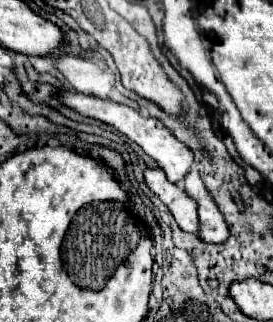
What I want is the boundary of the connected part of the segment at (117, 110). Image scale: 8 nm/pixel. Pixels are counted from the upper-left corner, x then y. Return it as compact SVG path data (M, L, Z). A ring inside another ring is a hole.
M68 88L60 90L58 96L68 108L72 108L72 110L88 116L88 118L96 118L100 122L106 122L106 124L114 126L116 130L120 130L124 136L128 136L132 142L136 142L150 158L154 158L158 162L158 166L166 172L166 178L170 182L174 182L174 184L182 182L184 176L190 172L190 168L194 164L194 154L160 120L144 118L140 112L132 110L130 106L122 106L122 104L112 102L112 100L102 100L102 98L96 98L96 96L80 94L80 92L74 92L74 90L68 90Z

